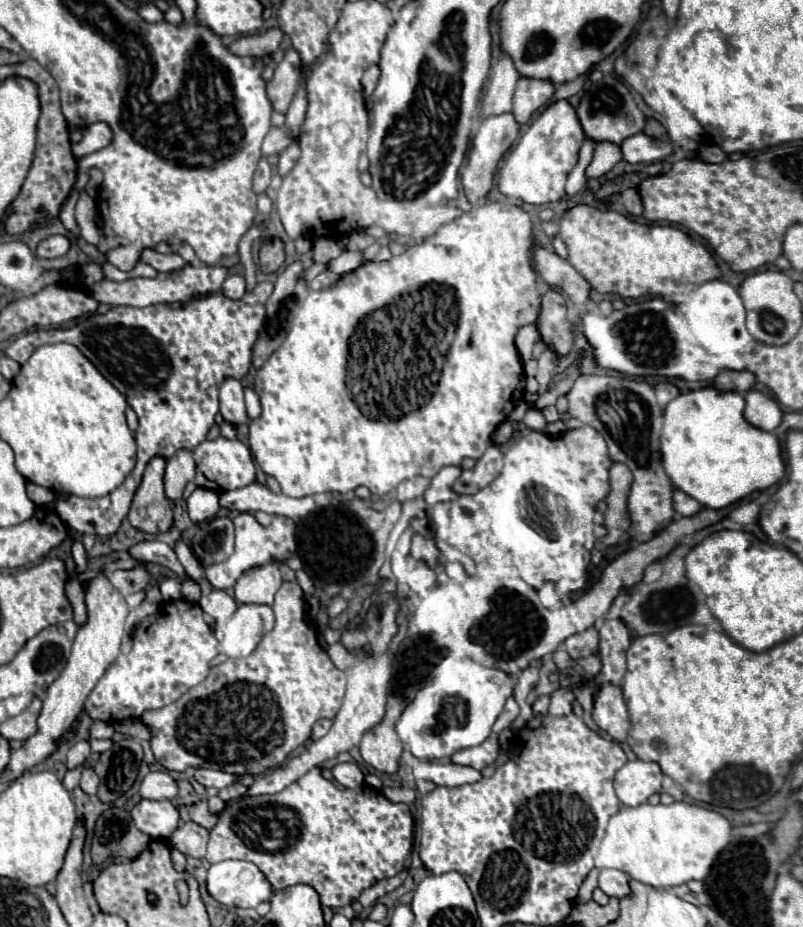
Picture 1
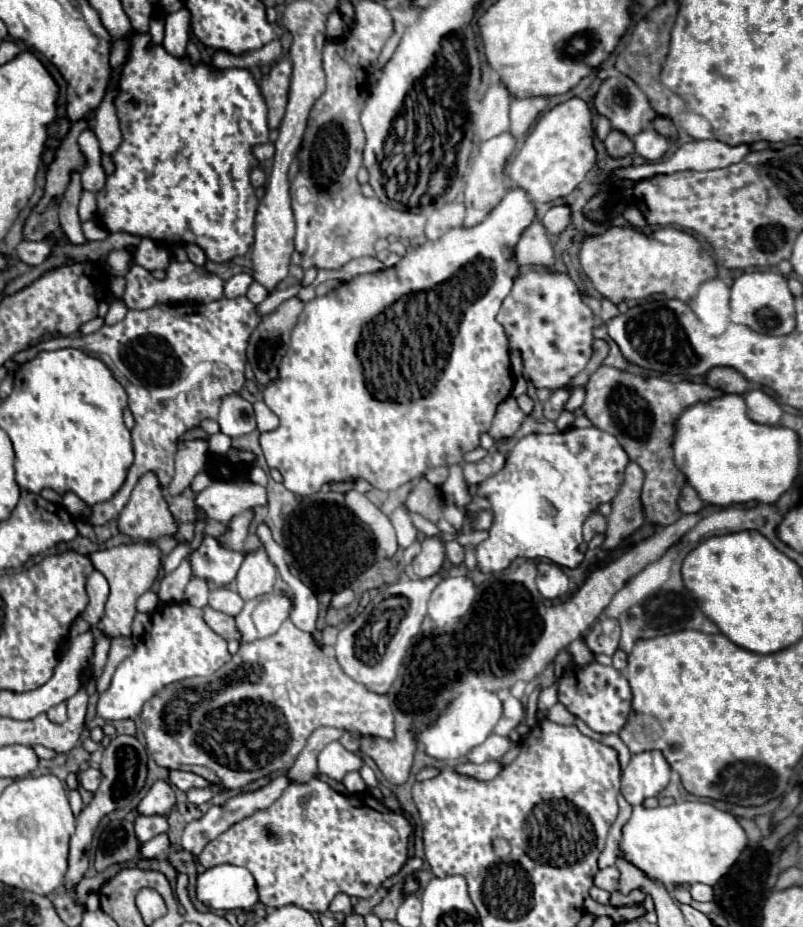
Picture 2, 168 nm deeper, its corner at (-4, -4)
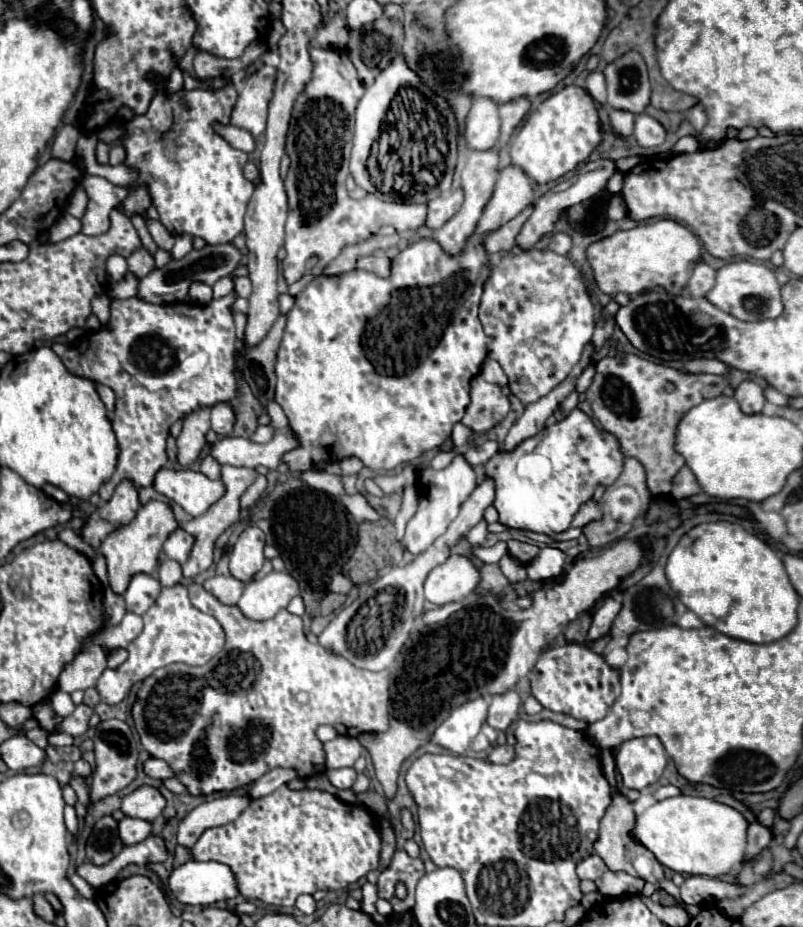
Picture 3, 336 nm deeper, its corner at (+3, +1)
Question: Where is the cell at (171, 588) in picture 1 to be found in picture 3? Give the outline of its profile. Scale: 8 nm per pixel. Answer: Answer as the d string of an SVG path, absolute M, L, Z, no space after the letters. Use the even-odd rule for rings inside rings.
M163 560L159 564L157 576L159 576L161 586L175 586L181 580L181 576L183 576L181 574L181 564L175 562L175 560Z

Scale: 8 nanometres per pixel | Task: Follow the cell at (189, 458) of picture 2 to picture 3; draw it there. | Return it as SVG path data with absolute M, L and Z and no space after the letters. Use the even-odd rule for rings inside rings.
M199 408L183 420L183 430L177 438L177 450L179 450L177 462L183 468L193 464L203 452L205 434L211 428L209 426L209 414L211 414L211 408Z

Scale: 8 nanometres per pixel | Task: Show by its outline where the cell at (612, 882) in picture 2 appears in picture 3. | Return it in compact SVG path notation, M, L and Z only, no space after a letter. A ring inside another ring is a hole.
M589 854L585 860L579 862L577 866L577 876L581 880L597 880L603 872L607 870L605 862L597 854Z

